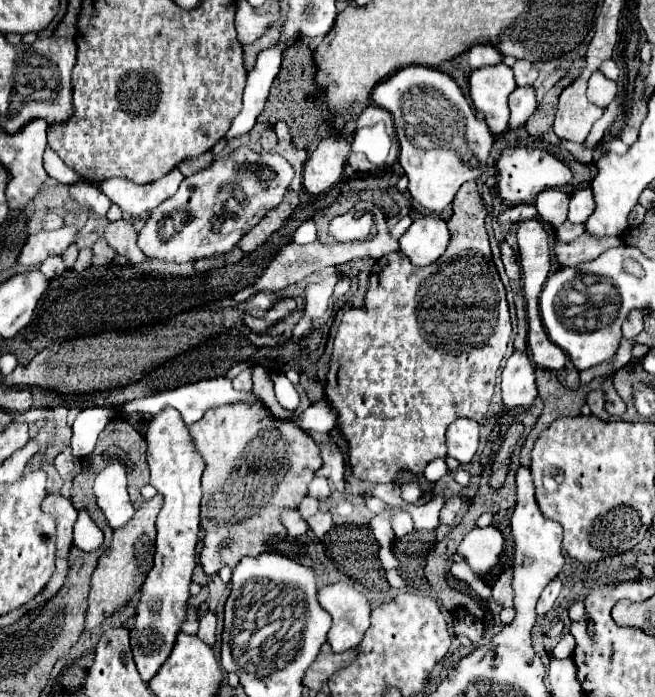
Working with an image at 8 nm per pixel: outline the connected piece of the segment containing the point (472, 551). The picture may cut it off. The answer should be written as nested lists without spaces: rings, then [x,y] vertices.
[[[492,525],[484,529],[474,527],[460,543],[458,553],[466,557],[466,563],[472,567],[472,571],[478,577],[486,577],[498,567],[502,547],[504,547],[504,537],[496,527]]]

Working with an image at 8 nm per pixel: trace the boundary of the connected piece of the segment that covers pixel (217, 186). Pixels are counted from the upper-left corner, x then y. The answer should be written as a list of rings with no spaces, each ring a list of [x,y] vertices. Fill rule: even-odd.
[[[238,147],[204,171],[186,177],[176,195],[152,211],[138,235],[138,247],[150,259],[168,263],[194,263],[202,257],[228,253],[270,209],[282,203],[292,179],[294,169],[284,157],[272,153],[262,157],[248,147]],[[180,211],[188,211],[190,219],[182,221]]]

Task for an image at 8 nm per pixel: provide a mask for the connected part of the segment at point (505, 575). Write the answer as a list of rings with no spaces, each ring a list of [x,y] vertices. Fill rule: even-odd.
[[[506,567],[494,581],[492,585],[492,599],[500,605],[500,607],[512,607],[512,571],[510,567]]]

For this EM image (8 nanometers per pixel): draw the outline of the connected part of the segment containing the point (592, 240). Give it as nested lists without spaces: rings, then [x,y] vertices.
[[[580,235],[578,239],[569,244],[564,244],[555,236],[554,253],[556,253],[556,261],[562,267],[574,267],[578,263],[586,263],[596,259],[600,253],[612,249],[612,247],[620,247],[624,241],[622,237],[594,237],[594,235]]]

